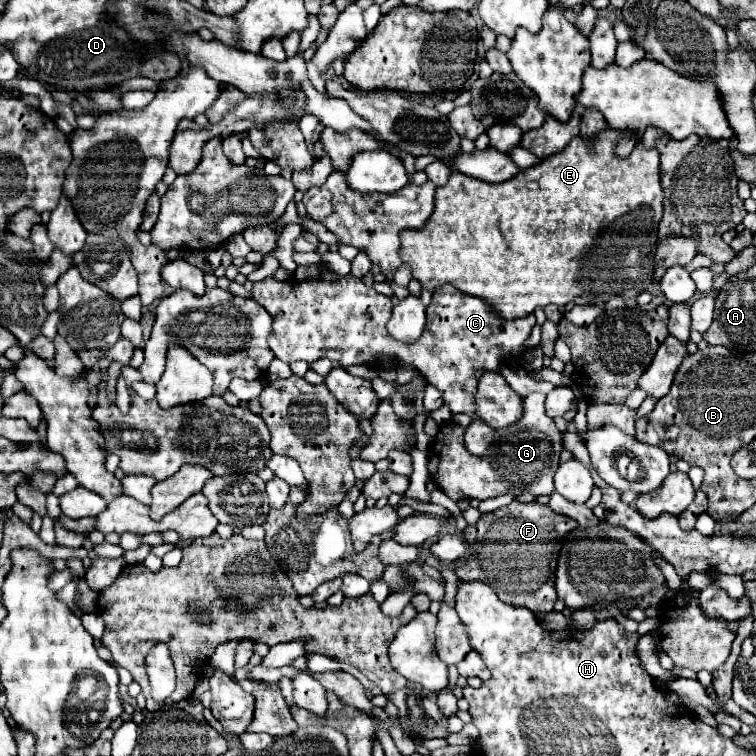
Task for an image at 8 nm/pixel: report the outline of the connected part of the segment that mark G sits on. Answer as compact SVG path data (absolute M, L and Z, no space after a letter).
M533 392L533 394L523 396L523 416L515 424L497 430L495 444L489 448L489 456L483 456L483 458L475 458L463 448L463 432L465 430L461 426L453 424L453 422L441 424L437 436L431 442L431 444L435 444L435 454L431 454L431 458L429 458L431 478L435 478L435 482L441 486L441 490L453 500L459 500L461 496L487 500L487 498L495 498L499 494L509 492L509 488L511 488L511 492L521 494L527 484L531 484L531 494L537 494L537 496L539 494L553 494L553 474L559 466L559 454L561 454L563 446L561 446L561 432L557 430L555 422L549 416L545 416L543 402L545 402L545 394L541 394L541 392Z

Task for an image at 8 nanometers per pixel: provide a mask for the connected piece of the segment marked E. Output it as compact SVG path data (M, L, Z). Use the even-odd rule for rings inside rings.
M607 128L605 132L595 134L593 138L575 136L561 152L543 158L539 164L519 170L517 176L509 178L501 184L489 184L477 178L471 178L467 174L453 172L449 176L449 182L441 188L437 188L435 194L435 210L431 214L431 220L421 230L403 230L401 232L401 256L403 262L411 266L413 278L421 282L423 288L433 292L441 284L451 284L453 288L461 290L463 294L479 296L483 300L489 300L489 304L499 312L503 318L521 318L531 314L537 306L557 304L565 306L577 296L583 294L623 294L623 292L643 292L653 282L653 254L657 248L657 226L663 216L663 190L661 190L661 174L659 174L659 152L655 148L645 148L641 144L641 138L637 138L633 152L627 158L619 158L615 154L615 146L623 136L631 136L631 132L615 132Z

